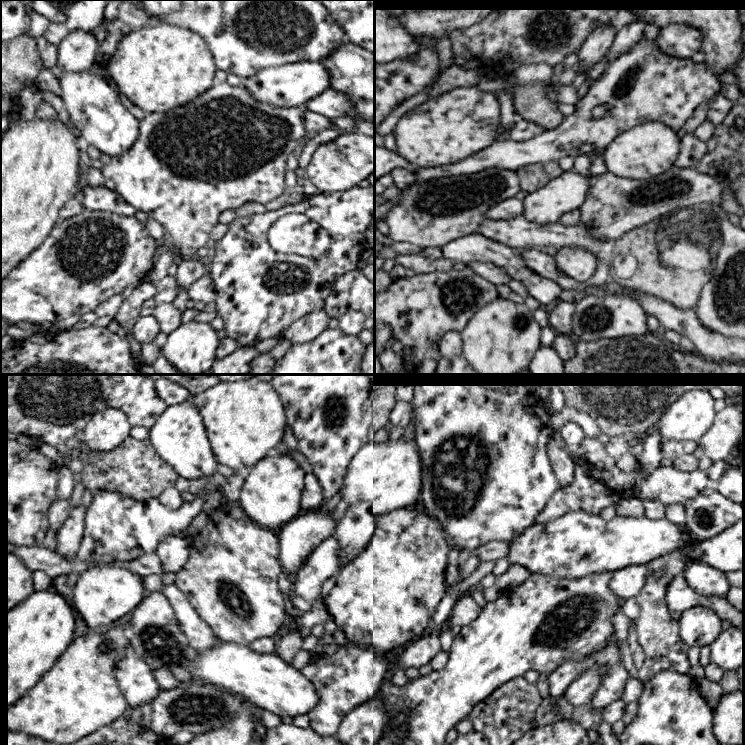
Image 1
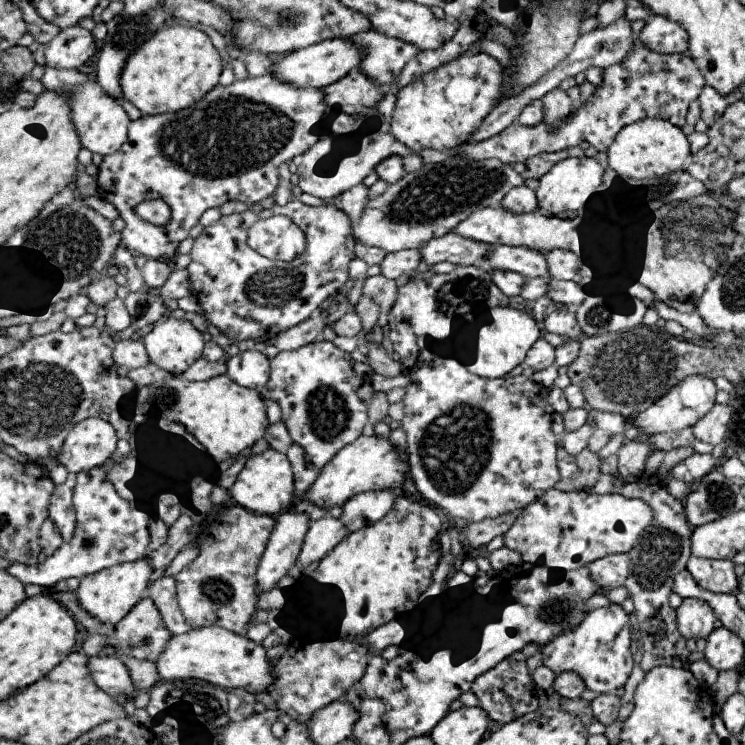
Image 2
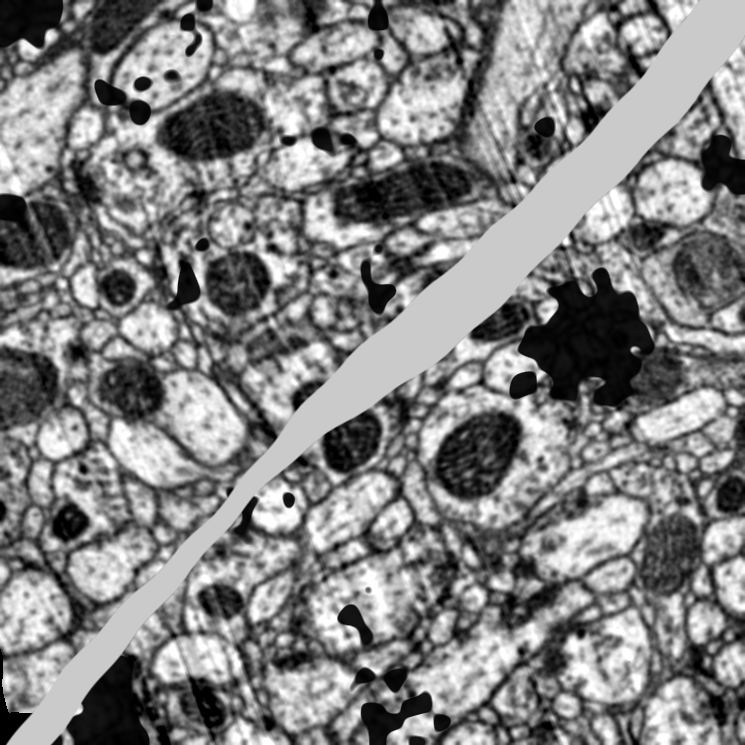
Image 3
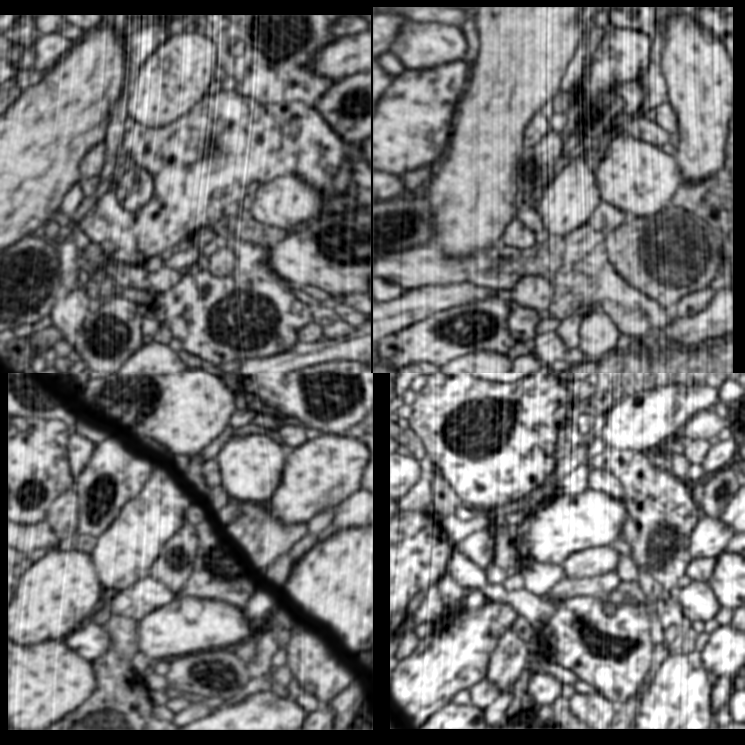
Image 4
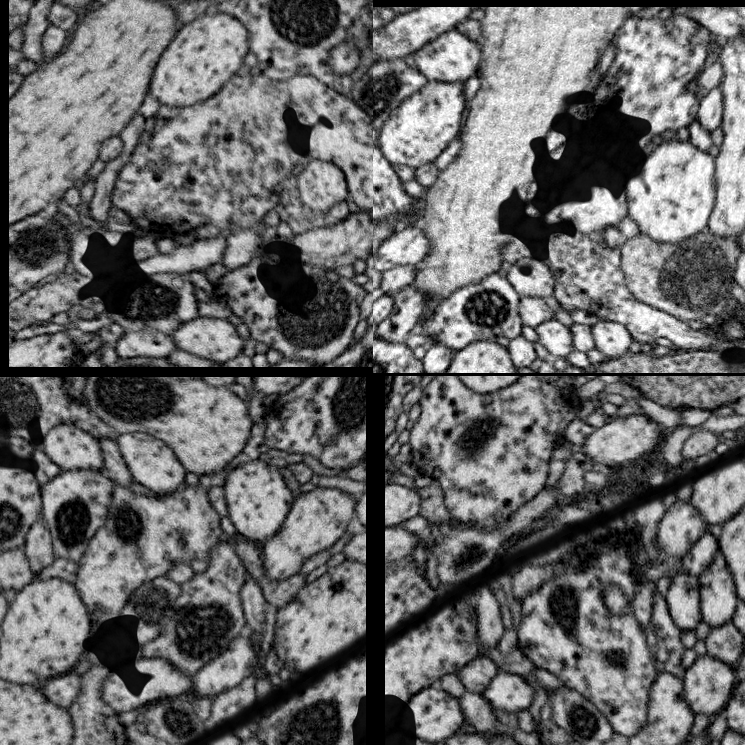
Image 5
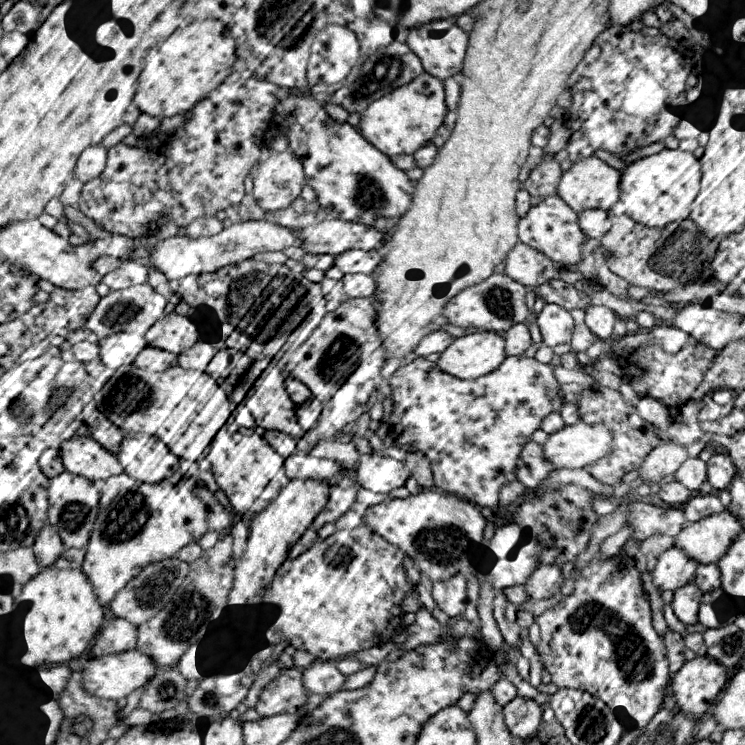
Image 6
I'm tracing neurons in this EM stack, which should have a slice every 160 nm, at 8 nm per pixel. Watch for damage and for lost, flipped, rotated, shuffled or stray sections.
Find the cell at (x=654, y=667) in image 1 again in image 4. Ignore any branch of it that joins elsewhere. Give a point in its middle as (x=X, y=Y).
(x=660, y=512)

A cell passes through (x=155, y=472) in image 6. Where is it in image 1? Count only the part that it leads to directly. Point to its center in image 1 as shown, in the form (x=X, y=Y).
(x=181, y=436)

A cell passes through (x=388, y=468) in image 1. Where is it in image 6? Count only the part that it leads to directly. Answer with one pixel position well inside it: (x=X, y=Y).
(x=274, y=533)

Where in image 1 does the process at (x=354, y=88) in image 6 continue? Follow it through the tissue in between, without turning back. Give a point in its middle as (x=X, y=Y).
(x=331, y=105)

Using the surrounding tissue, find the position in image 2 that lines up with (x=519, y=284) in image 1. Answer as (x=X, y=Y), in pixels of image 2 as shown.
(x=522, y=285)

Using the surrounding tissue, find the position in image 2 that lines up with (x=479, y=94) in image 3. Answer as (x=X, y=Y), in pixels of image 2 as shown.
(x=485, y=93)

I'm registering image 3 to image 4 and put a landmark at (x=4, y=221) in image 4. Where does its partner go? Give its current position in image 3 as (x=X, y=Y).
(x=3, y=185)

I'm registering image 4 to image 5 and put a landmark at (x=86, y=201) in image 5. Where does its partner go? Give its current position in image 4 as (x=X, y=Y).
(x=60, y=230)

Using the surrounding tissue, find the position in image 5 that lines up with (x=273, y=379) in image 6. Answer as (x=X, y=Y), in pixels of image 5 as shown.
(x=298, y=405)

